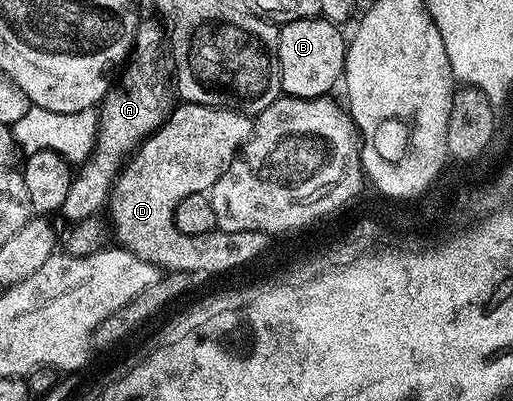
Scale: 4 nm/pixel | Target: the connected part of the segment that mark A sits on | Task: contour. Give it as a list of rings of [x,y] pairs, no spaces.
[[[139,23],[133,49],[121,69],[122,81],[107,91],[97,109],[98,130],[94,137],[94,149],[91,150],[90,157],[82,161],[70,181],[68,198],[64,198],[64,206],[60,210],[68,221],[98,216],[101,208],[103,211],[107,207],[112,185],[131,152],[166,123],[166,118],[172,111],[172,88],[171,85],[169,88],[162,84],[162,40],[164,44],[164,28],[161,23]]]

